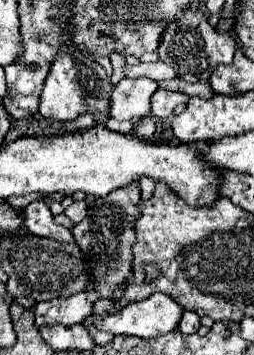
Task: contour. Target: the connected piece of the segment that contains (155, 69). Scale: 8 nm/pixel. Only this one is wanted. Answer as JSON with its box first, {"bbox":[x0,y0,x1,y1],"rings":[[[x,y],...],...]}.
{"bbox":[127,62,177,80],"rings":[[[153,62],[153,64],[137,64],[137,66],[127,66],[127,76],[131,78],[153,78],[153,80],[171,80],[177,78],[177,70],[173,70],[169,64],[165,62]]]}

